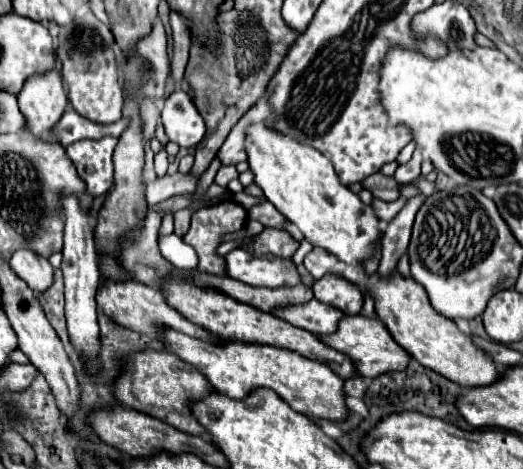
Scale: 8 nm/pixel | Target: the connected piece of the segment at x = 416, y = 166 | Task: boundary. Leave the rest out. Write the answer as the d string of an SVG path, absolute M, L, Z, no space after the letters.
M416 149L416 151L414 151L414 155L412 155L412 159L410 159L408 163L404 163L404 165L400 165L400 167L396 169L396 173L394 173L396 181L398 181L400 185L414 181L414 179L420 175L420 165L422 165L422 161L424 161L422 151L420 151L420 149Z

